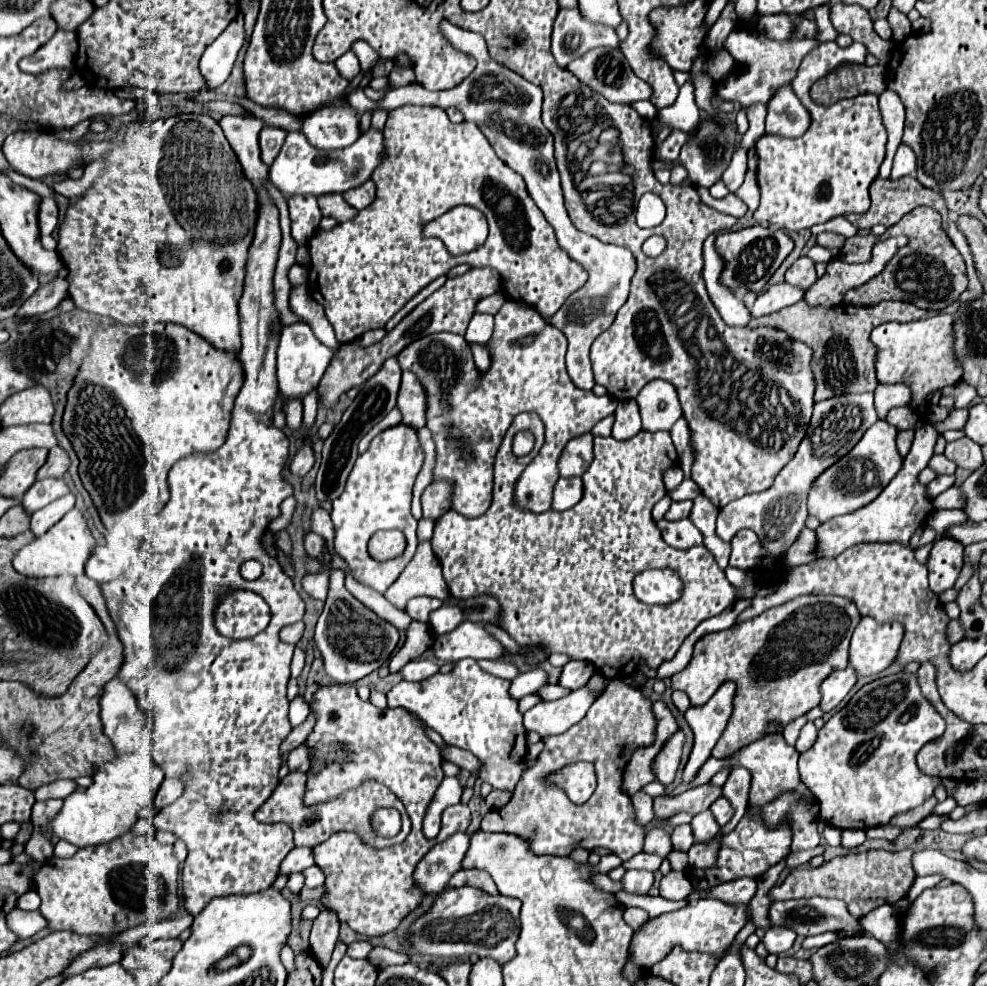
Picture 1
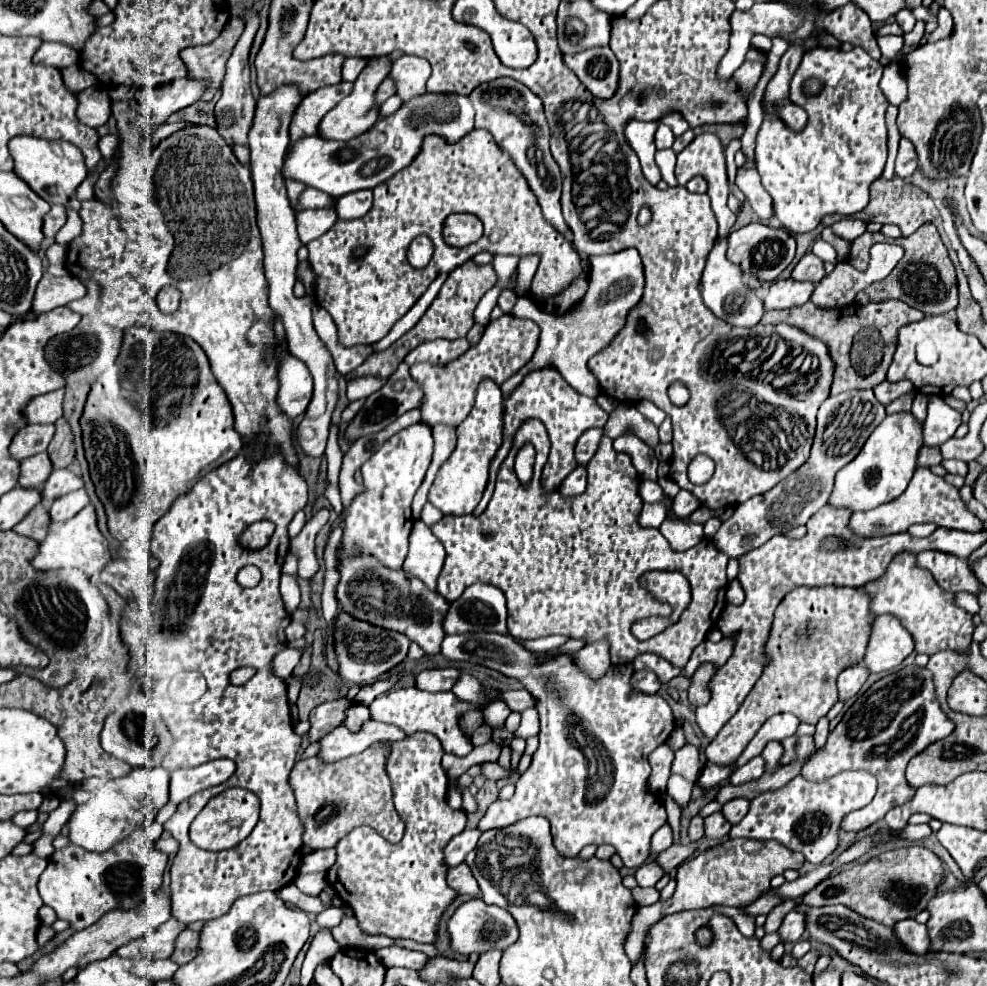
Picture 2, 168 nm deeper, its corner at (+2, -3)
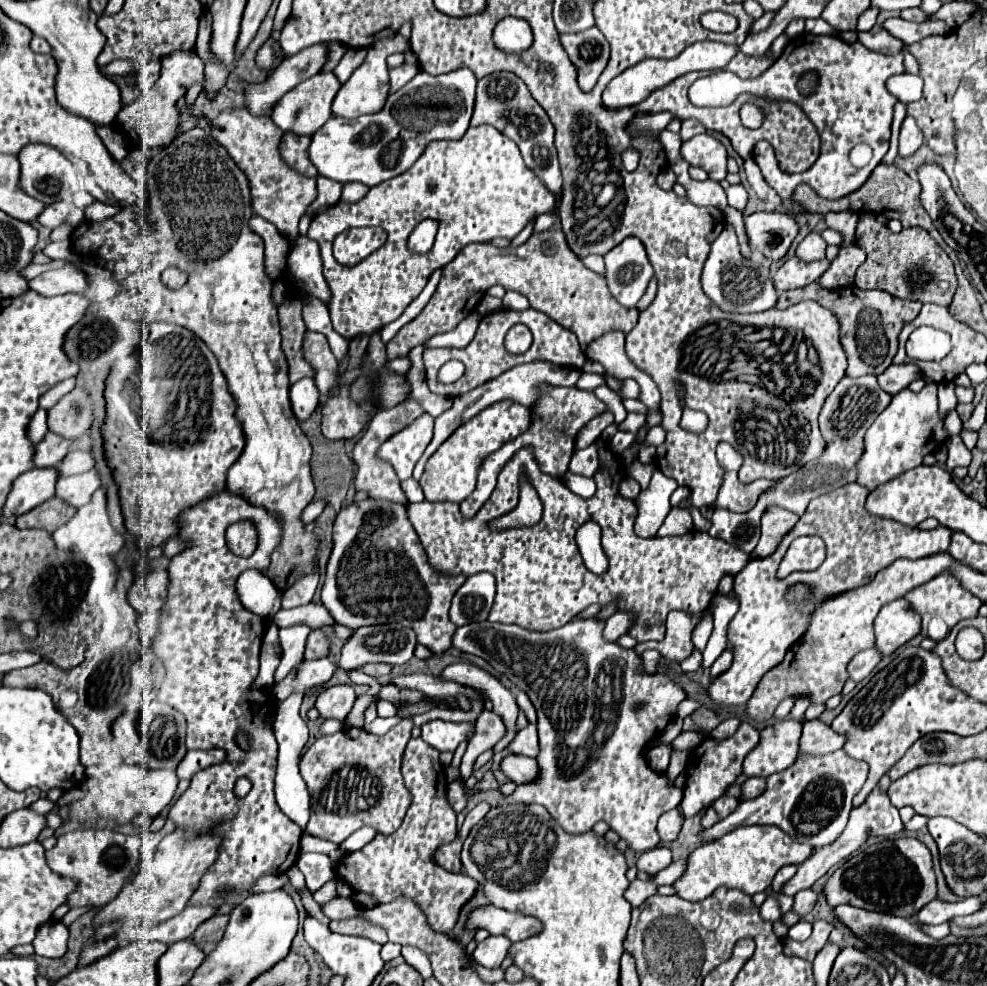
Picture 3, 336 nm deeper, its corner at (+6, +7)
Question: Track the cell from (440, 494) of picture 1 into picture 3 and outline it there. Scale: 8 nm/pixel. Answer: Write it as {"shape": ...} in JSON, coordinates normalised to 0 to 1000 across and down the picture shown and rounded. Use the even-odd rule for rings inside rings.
{"shape":[[[504,408],[497,410],[495,414],[489,414],[483,422],[467,430],[467,434],[463,434],[463,438],[459,438],[455,446],[451,446],[451,450],[447,450],[447,454],[433,467],[431,479],[425,487],[431,505],[435,509],[455,507],[467,511],[473,503],[477,503],[489,467],[497,458],[508,454],[514,446],[520,446],[522,442],[532,438],[534,432],[536,432],[536,414],[528,410],[518,412],[518,408]]]}

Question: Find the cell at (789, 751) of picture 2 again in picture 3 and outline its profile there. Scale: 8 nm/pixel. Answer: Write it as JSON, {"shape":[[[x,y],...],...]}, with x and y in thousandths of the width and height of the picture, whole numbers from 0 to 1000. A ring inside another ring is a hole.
{"shape":[[[791,730],[771,740],[771,751],[763,763],[755,769],[755,787],[781,787],[799,779],[807,769],[807,757],[812,748],[812,732]]]}

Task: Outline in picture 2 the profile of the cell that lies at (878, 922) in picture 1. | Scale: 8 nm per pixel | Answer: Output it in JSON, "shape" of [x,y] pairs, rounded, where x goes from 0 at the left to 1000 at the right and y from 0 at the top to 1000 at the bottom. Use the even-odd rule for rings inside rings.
{"shape":[[[913,933],[905,939],[909,951],[913,951],[913,955],[917,955],[917,959],[921,959],[921,963],[927,963],[929,968],[937,968],[941,963],[941,947],[939,947],[939,939],[931,937],[927,933]]]}

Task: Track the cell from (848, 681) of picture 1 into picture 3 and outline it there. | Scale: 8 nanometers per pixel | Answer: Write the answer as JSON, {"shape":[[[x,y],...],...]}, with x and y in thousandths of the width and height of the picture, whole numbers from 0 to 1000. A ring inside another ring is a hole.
{"shape":[[[880,657],[880,659],[874,659],[870,661],[868,665],[864,665],[864,669],[860,671],[860,690],[864,692],[872,692],[887,675],[889,671],[893,669],[893,663],[887,659],[887,657]]]}

